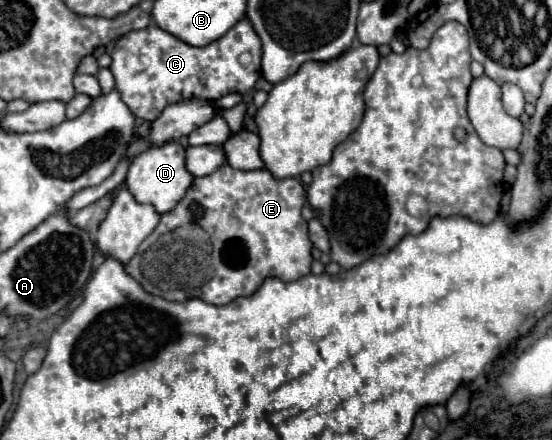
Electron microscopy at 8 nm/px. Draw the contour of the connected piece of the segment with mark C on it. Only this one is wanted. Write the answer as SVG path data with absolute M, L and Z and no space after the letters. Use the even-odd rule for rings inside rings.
M242 18L222 38L208 46L190 46L166 30L150 24L132 34L124 34L112 52L110 70L116 78L116 90L122 102L140 118L156 120L160 112L176 102L188 98L218 100L226 94L246 94L260 78L262 42L254 32L248 18ZM244 54L252 54L252 60L244 60Z

